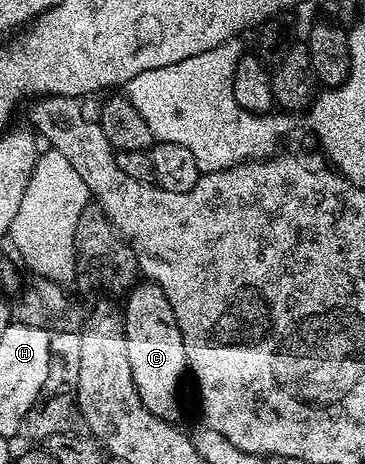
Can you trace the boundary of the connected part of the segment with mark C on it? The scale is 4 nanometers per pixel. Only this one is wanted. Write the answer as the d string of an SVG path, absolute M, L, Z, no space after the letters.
M147 280L137 281L126 295L128 303L122 306L126 352L130 356L130 372L134 372L134 384L142 404L154 416L176 424L180 418L180 381L189 373L186 348L178 320L170 308L170 300L158 288L158 284Z

